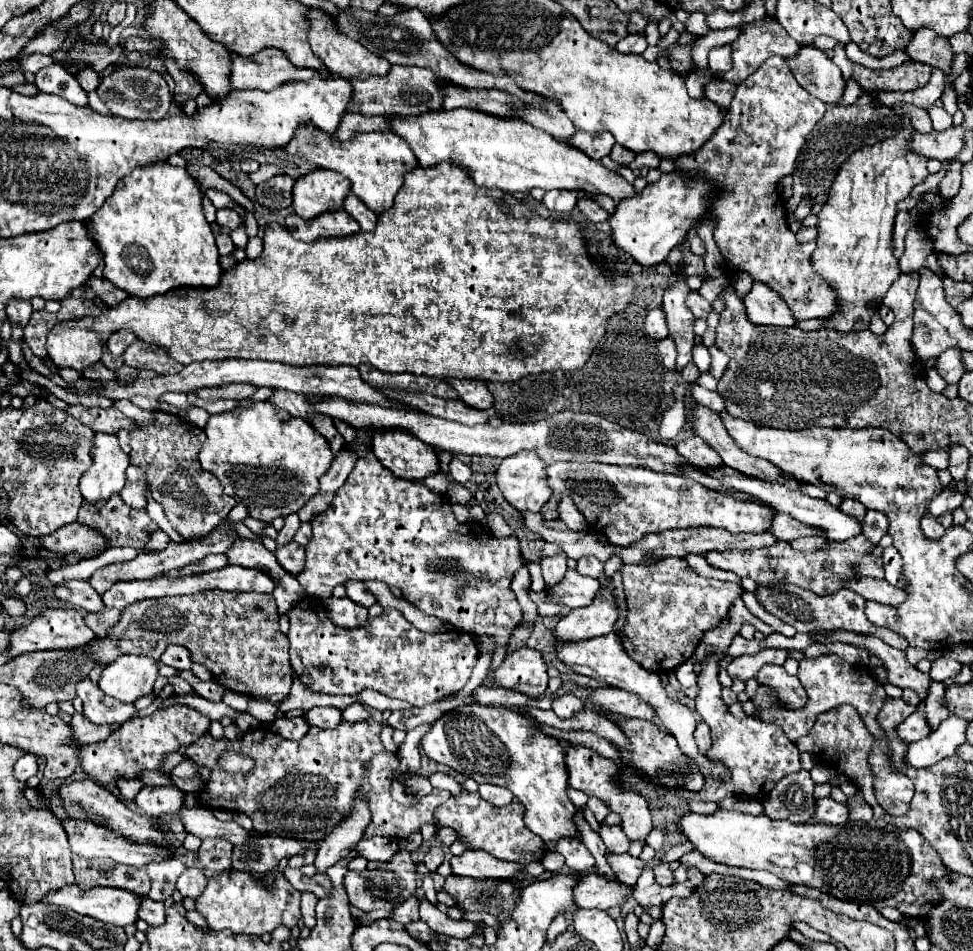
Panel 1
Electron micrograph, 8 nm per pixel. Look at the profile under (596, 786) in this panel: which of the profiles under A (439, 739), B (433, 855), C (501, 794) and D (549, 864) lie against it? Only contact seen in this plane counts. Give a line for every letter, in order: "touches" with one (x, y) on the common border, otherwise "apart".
A: touches (565, 766)
B: apart
C: apart
D: apart

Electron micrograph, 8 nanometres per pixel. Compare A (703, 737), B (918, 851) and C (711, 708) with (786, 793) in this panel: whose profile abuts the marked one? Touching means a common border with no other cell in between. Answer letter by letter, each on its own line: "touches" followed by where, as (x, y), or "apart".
A: apart
B: touches (784, 819)
C: touches (777, 782)

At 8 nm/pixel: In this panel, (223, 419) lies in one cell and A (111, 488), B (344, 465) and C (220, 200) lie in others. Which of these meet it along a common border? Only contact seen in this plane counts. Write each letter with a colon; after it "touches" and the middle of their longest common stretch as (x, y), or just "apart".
A: apart
B: touches (324, 474)
C: apart

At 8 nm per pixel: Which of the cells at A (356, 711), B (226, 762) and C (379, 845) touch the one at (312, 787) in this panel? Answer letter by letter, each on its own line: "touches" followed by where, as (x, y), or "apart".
A: touches (355, 722)
B: touches (239, 753)
C: touches (383, 836)

